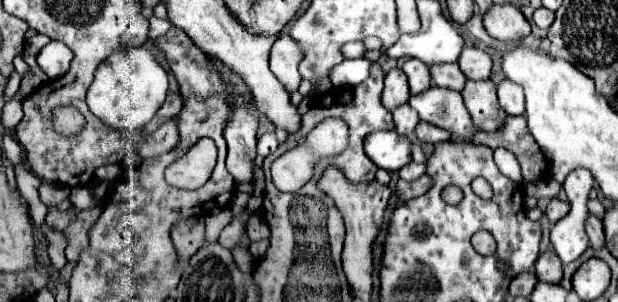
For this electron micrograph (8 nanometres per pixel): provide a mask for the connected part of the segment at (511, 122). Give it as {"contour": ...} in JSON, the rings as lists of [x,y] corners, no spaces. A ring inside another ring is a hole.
{"contour":[[[507,116],[505,124],[495,132],[475,132],[469,138],[455,136],[451,138],[451,142],[453,144],[461,144],[461,142],[483,144],[491,150],[505,148],[517,156],[525,182],[537,182],[547,178],[549,162],[545,160],[545,154],[541,152],[541,148],[529,134],[525,116]]]}

